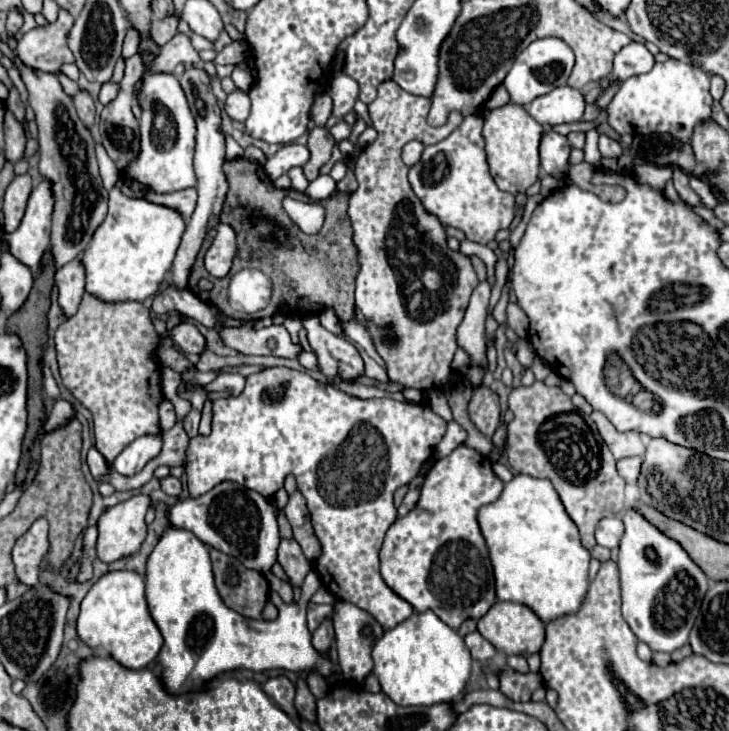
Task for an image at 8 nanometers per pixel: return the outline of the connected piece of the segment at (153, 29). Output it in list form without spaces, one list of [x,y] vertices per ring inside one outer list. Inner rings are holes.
[[[173,12],[167,18],[153,18],[149,24],[149,38],[157,44],[157,46],[165,46],[165,42],[169,42],[175,34],[177,34],[177,24],[179,24],[179,16],[177,12]]]

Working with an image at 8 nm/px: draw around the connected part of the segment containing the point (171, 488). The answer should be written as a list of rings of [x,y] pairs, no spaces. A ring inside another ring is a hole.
[[[165,476],[165,478],[161,478],[159,480],[161,482],[161,490],[165,492],[165,494],[169,494],[169,496],[179,496],[181,494],[181,480],[179,478],[175,478],[175,476]]]

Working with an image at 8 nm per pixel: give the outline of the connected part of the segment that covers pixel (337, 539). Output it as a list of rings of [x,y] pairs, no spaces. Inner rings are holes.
[[[271,367],[259,374],[251,374],[241,396],[213,402],[211,434],[191,438],[187,446],[187,490],[191,498],[197,498],[209,492],[213,486],[231,480],[271,500],[275,492],[283,488],[287,474],[293,474],[299,484],[299,492],[307,500],[313,530],[321,542],[321,554],[315,560],[315,570],[319,572],[323,586],[339,600],[351,602],[369,612],[385,630],[389,630],[415,614],[413,606],[397,596],[385,584],[379,572],[379,552],[383,538],[389,526],[397,520],[393,492],[417,476],[419,466],[433,456],[435,446],[445,436],[445,428],[447,422],[427,404],[395,402],[389,398],[361,400],[337,390],[331,384],[313,380],[307,372]],[[281,382],[289,384],[283,400],[265,402],[263,390],[277,394]]]

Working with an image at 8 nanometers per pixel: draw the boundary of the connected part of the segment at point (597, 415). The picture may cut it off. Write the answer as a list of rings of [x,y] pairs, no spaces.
[[[593,412],[591,418],[597,424],[599,434],[605,438],[615,458],[639,456],[645,452],[645,440],[639,432],[619,432],[601,412]]]

